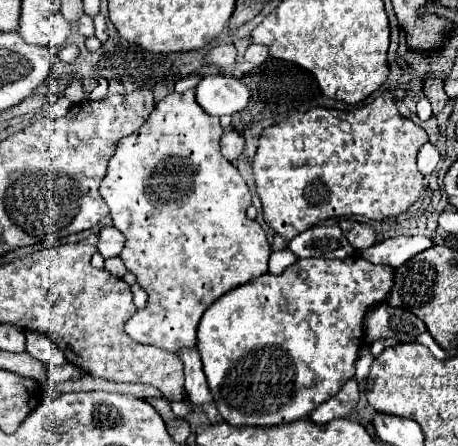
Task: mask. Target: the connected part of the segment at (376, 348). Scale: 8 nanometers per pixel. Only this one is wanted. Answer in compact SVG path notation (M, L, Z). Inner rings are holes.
M388 338L383 340L374 341L371 346L371 353L374 357L377 357L384 349L392 346L397 346L402 344L401 341L395 338Z

